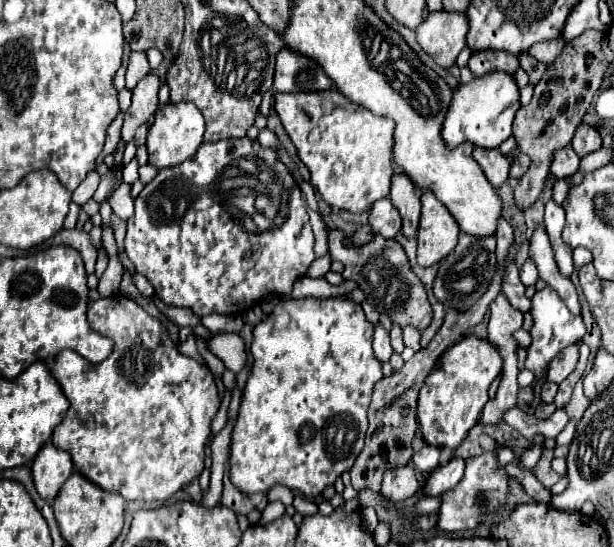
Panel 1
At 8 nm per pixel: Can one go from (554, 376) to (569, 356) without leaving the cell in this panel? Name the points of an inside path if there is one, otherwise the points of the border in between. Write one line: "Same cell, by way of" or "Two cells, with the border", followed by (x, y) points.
Same cell, by way of (564, 373)

